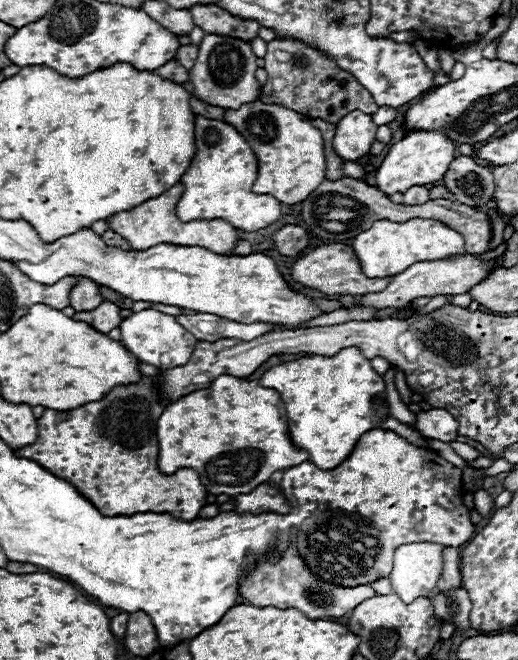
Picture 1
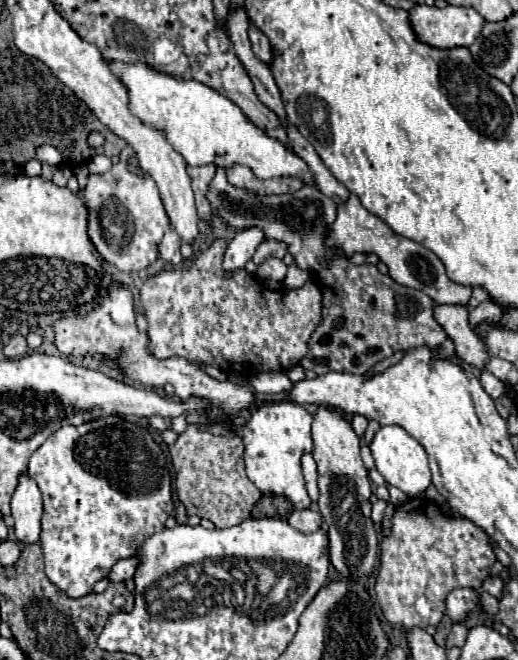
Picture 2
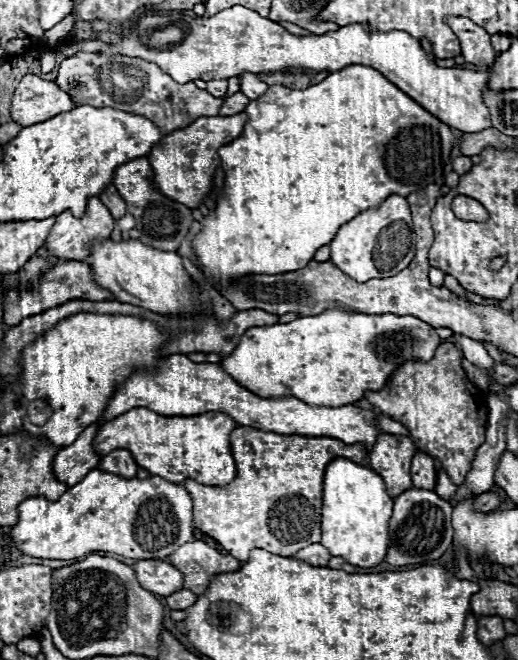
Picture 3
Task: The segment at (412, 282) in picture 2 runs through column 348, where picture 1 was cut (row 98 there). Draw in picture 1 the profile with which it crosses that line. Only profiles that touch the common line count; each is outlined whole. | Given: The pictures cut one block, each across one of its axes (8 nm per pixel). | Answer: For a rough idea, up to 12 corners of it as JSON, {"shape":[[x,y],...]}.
{"shape":[[206,34],[194,96],[238,110],[260,88],[248,42]]}

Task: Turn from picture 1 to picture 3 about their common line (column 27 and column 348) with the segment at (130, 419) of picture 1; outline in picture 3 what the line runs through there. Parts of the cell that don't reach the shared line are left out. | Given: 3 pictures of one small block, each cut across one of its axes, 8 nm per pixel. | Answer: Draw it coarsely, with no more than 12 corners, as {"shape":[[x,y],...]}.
{"shape":[[230,432],[236,478],[184,480],[194,528],[230,556],[321,541],[336,438]]}

